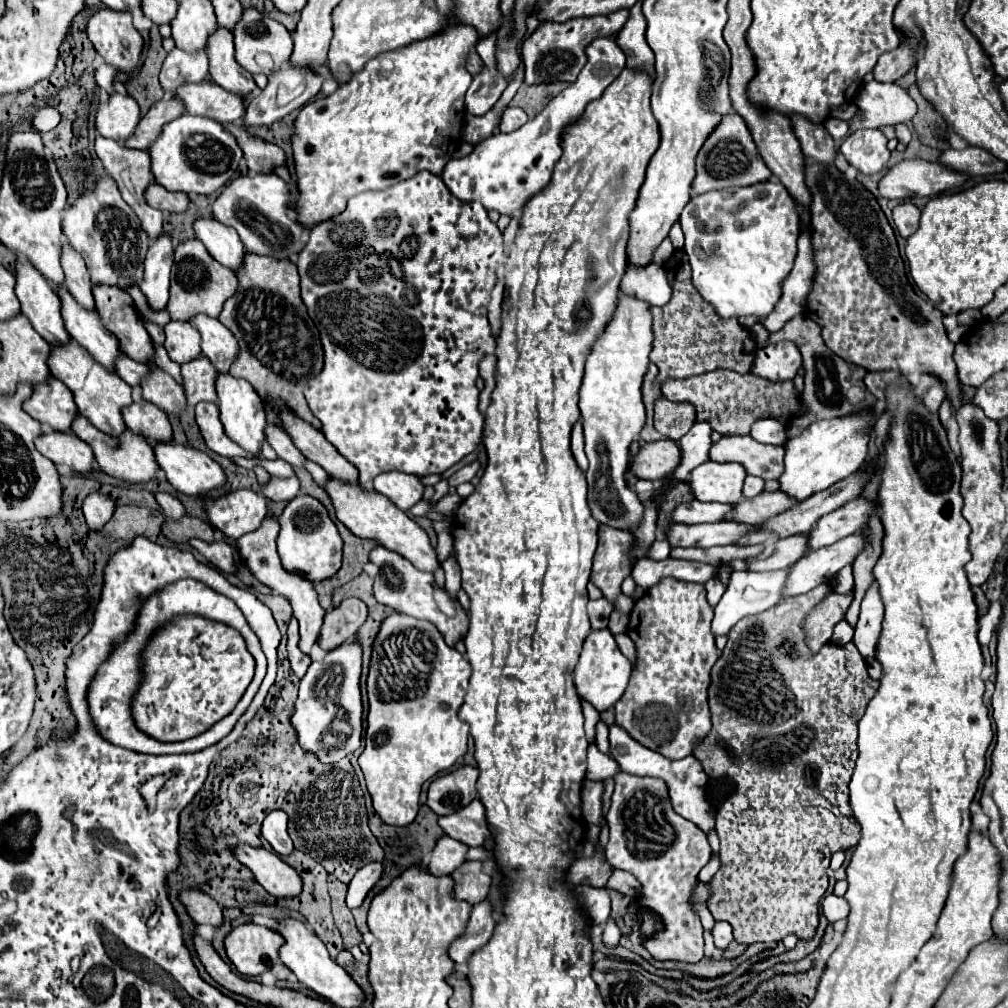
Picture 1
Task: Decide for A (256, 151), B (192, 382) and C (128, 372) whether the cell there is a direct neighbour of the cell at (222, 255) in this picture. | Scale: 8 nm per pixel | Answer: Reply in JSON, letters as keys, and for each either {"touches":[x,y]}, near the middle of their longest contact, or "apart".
{"A":"apart","B":"apart","C":"apart"}

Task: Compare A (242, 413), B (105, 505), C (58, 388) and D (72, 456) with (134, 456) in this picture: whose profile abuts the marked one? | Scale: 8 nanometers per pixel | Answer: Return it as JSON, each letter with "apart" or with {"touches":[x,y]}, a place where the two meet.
{"A":"apart","B":"apart","C":{"touches":[73,422]},"D":{"touches":[88,444]}}

